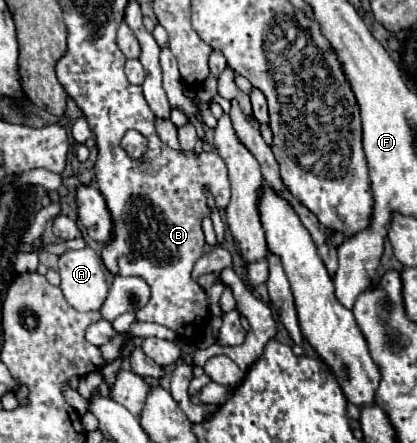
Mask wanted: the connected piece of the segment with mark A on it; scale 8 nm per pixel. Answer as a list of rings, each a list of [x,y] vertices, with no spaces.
[[[91,249],[65,251],[59,257],[61,291],[67,303],[77,311],[101,311],[109,283],[105,279],[105,267],[101,257]]]

